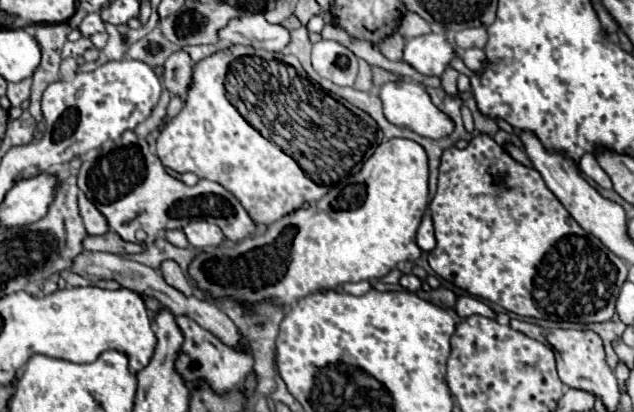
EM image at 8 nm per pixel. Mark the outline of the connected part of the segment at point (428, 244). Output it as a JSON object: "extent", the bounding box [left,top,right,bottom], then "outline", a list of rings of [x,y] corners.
{"extent":[417,214,437,252],"outline":[[[425,214],[423,220],[421,220],[421,226],[417,230],[417,244],[423,252],[431,252],[437,244],[435,240],[435,230],[433,230],[433,220],[431,220],[431,214]]]}

